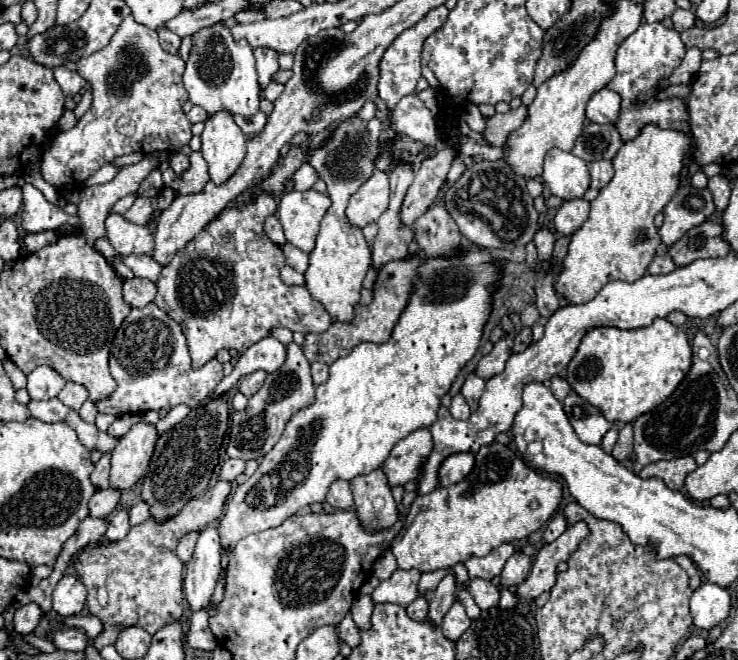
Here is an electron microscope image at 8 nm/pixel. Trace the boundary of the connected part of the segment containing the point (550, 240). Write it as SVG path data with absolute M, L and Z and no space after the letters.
M540 227L534 235L534 245L538 249L538 259L546 261L552 257L552 249L554 249L554 241L556 241L556 233L552 233L546 227Z

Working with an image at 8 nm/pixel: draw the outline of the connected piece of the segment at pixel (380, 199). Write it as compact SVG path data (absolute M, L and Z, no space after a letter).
M376 171L352 197L346 209L346 217L352 225L364 227L376 221L388 207L390 195L390 181L388 173Z

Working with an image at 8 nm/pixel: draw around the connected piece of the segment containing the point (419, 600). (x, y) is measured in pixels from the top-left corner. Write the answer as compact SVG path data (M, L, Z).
M416 597L408 607L406 607L408 615L416 621L424 621L428 617L428 599L426 597Z

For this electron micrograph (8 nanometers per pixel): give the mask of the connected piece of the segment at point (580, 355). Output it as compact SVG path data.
M656 319L648 327L628 329L628 331L616 327L590 329L580 341L576 355L568 363L566 381L570 383L574 393L590 401L594 407L598 407L608 421L630 423L636 417L656 409L656 405L664 403L674 393L678 383L684 379L690 365L692 365L692 349L686 333L680 327L672 325L668 319Z

